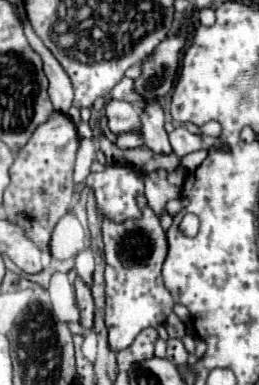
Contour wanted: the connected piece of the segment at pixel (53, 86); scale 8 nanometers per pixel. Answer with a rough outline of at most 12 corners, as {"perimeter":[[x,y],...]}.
{"perimeter":[[28,22],[28,44],[42,56],[54,110],[66,114],[72,106],[72,84],[60,62],[46,50]]}

